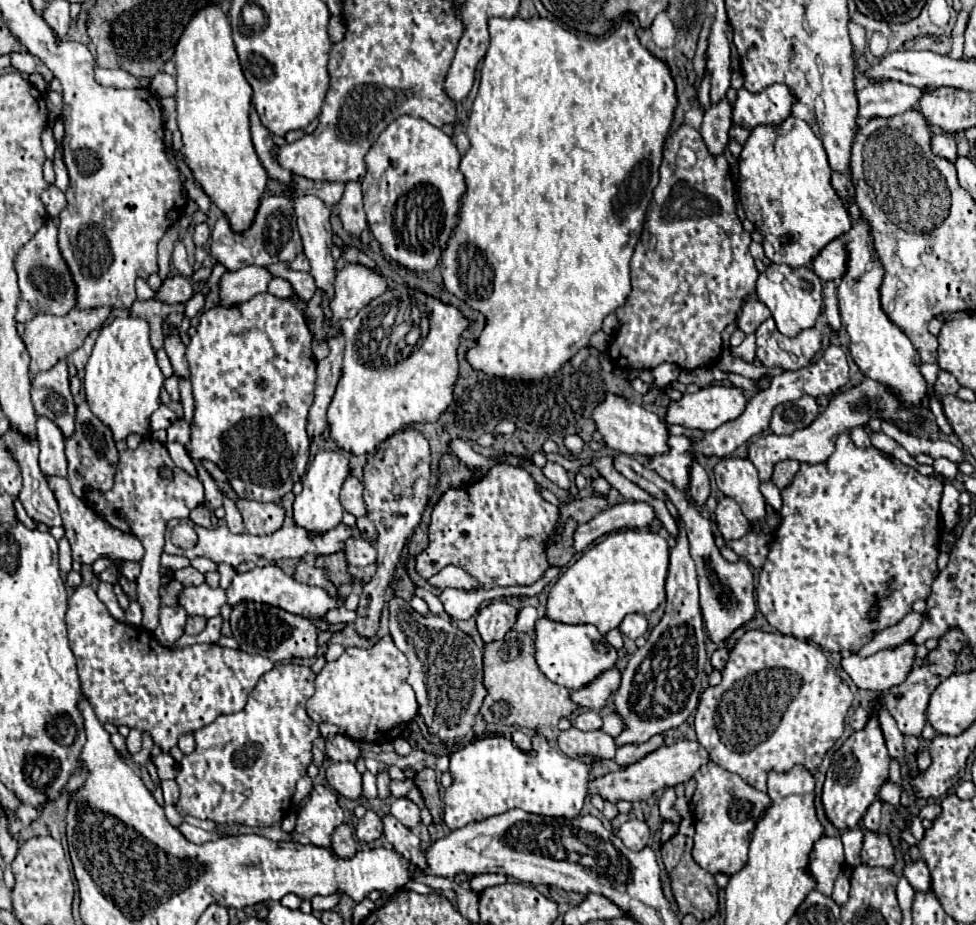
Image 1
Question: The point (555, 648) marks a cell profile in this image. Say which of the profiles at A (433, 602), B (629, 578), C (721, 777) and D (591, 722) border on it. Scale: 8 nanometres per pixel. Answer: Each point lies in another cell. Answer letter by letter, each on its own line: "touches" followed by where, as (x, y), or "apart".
A: apart
B: touches (576, 624)
C: apart
D: apart

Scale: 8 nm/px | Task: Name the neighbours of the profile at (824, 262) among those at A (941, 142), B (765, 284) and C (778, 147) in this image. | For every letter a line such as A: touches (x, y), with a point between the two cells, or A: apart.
A: apart
B: touches (816, 274)
C: touches (822, 248)

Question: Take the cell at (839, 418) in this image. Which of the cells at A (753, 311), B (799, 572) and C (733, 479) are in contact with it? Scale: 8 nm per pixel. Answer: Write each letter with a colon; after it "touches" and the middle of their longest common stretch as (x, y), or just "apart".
A: apart
B: touches (829, 455)
C: touches (755, 468)

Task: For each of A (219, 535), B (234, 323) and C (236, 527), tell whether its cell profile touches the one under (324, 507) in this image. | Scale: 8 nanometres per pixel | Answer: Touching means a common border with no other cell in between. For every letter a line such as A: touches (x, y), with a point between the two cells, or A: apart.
A: touches (306, 527)
B: touches (306, 470)
C: apart

